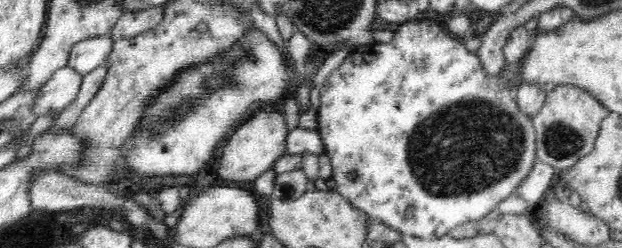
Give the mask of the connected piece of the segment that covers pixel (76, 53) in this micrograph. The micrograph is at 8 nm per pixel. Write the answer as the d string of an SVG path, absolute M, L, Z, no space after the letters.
M110 34L95 36L75 42L67 66L77 70L83 77L99 65L104 65L112 50Z

